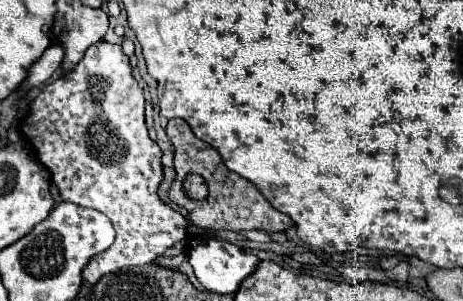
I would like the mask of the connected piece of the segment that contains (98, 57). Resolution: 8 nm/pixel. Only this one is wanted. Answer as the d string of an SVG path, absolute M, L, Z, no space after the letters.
M106 41L92 45L68 77L44 85L38 97L30 103L30 113L22 123L22 131L38 151L38 159L52 173L54 185L58 187L58 191L62 191L62 201L72 201L76 205L96 209L104 213L114 225L116 241L104 253L92 257L84 267L84 285L94 285L102 275L120 271L122 267L152 263L168 247L188 235L188 221L158 197L158 187L164 179L160 163L162 151L148 135L144 123L144 95L140 85L132 77L128 57L122 53L120 45Z

